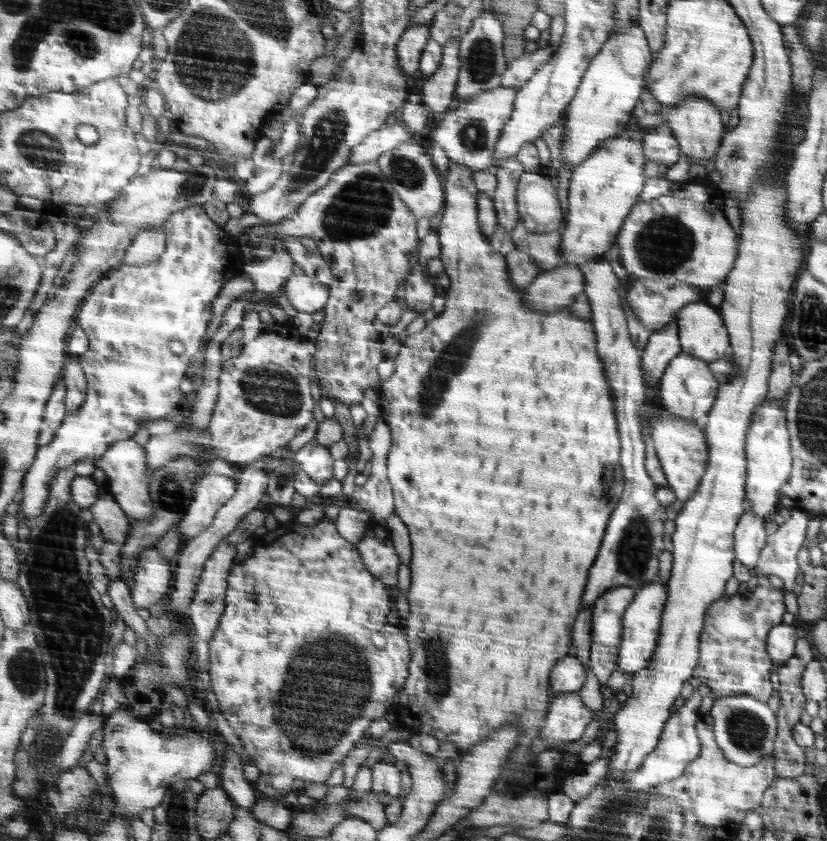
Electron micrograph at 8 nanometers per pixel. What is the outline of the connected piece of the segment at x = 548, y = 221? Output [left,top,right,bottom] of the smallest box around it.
[517,170,563,234]

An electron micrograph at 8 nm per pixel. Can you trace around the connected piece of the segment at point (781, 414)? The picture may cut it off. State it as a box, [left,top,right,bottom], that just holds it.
[746,395,792,520]

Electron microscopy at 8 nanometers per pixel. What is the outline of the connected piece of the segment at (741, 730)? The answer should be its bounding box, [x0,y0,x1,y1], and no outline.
[709,694,777,766]

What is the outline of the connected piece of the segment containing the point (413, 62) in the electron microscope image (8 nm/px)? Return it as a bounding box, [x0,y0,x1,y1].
[397,24,430,76]

